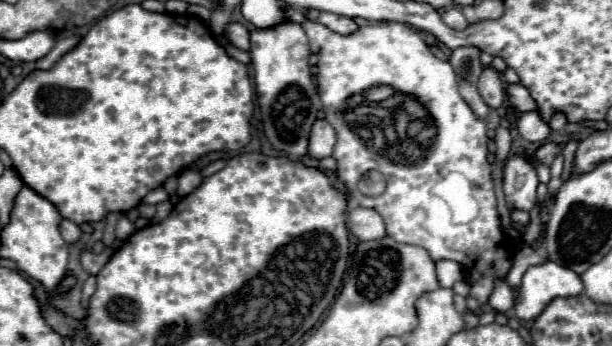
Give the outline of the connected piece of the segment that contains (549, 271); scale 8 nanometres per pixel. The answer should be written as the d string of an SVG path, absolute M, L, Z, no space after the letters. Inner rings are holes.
M555 262L531 266L517 290L515 314L521 320L535 320L553 298L579 294L583 294L583 282L573 270Z

